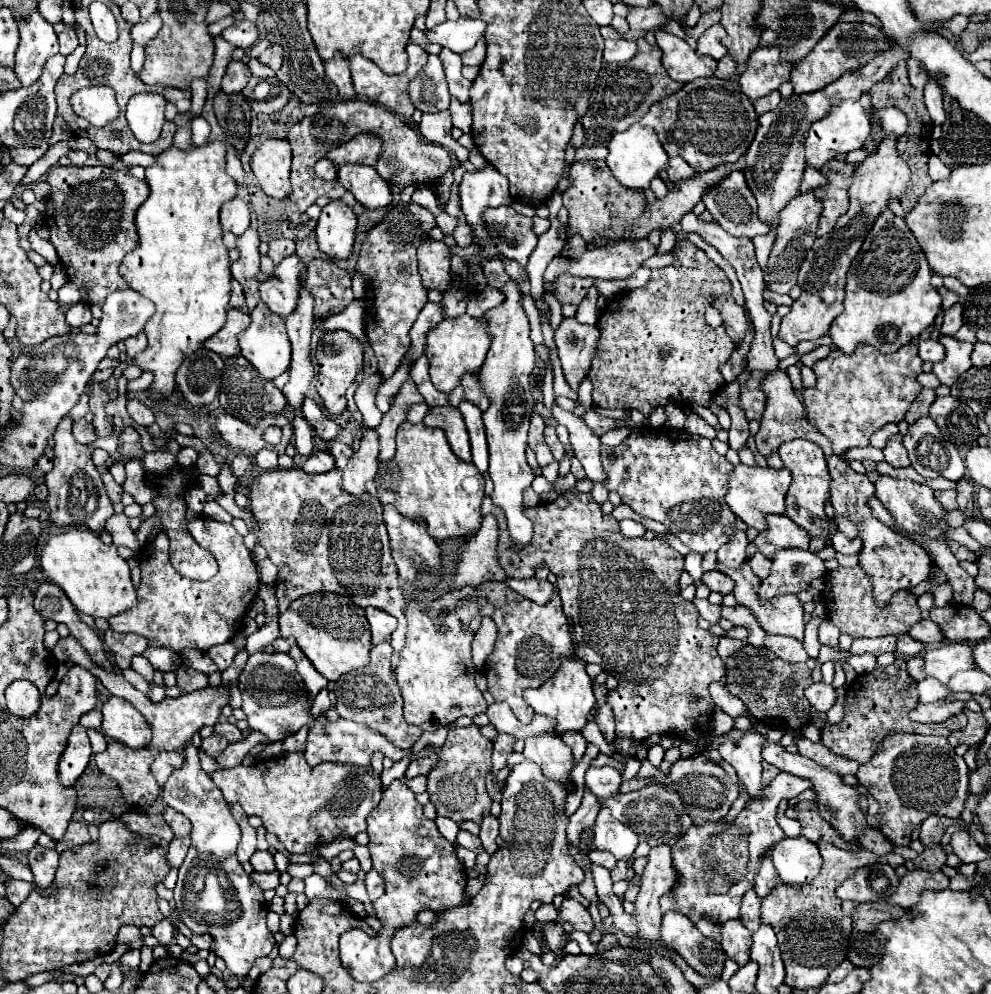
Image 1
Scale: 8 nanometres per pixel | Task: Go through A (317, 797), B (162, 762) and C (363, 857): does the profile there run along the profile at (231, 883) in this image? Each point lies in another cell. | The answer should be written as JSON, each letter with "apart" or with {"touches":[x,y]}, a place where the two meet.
{"A":{"touches":[219,789]},"B":{"touches":[176,769]},"C":"apart"}

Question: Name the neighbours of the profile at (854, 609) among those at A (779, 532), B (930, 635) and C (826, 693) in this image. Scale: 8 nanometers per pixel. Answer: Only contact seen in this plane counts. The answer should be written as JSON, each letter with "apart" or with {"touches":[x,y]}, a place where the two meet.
{"A":"apart","B":{"touches":[913,625]},"C":"apart"}

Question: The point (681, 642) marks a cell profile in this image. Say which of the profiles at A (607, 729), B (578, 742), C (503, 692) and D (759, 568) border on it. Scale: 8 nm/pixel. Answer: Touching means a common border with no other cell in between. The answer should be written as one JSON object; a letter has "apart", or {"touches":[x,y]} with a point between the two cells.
{"A":{"touches":[613,717]},"B":"apart","C":{"touches":[567,621]},"D":"apart"}

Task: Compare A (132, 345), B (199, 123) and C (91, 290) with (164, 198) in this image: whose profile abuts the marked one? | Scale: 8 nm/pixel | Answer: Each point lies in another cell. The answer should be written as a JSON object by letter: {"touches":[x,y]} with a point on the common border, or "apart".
{"A":{"touches":[141,350]},"B":{"touches":[200,145]},"C":{"touches":[137,235]}}

